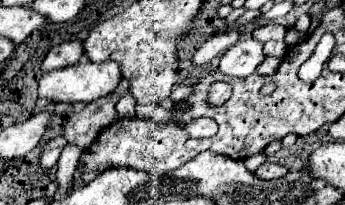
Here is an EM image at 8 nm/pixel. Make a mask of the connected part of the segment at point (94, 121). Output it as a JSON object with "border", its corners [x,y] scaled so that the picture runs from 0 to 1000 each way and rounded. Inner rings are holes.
{"border":[[[348,390],[348,410],[319,468],[272,488],[249,507],[238,546],[209,556],[186,605],[186,673],[197,683],[197,712],[214,702],[226,722],[249,722],[255,702],[267,702],[267,663],[290,644],[290,615],[342,585],[330,517],[348,488],[348,468],[359,468],[365,449],[371,449],[371,400]]]}

